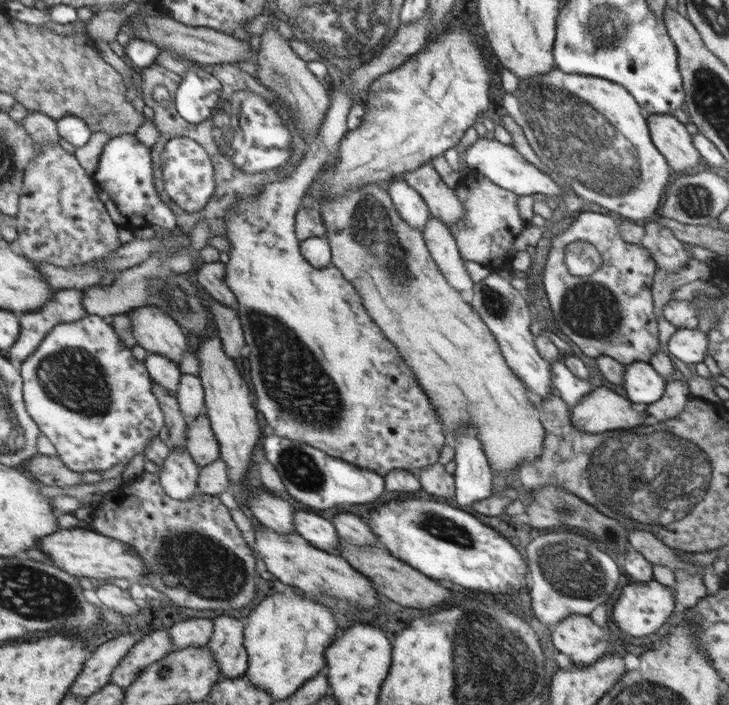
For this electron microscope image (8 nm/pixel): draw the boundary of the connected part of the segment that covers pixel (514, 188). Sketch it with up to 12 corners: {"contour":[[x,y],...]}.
{"contour":[[478,138],[466,166],[517,194],[565,195],[513,146]]}

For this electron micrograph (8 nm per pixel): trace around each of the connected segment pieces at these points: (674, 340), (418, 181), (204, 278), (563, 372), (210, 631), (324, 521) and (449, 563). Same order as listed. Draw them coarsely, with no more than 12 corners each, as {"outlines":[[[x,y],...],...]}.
{"outlines":[[[680,328],[670,337],[672,356],[694,367],[709,347],[708,332]],[[430,162],[404,175],[444,224],[461,222],[464,205]],[[203,263],[193,277],[218,302],[239,308],[227,264]],[[559,359],[553,366],[554,394],[576,406],[594,390]],[[195,618],[174,624],[173,651],[209,645],[215,619]],[[294,510],[295,532],[336,554],[341,538],[330,518]],[[448,503],[368,514],[384,549],[438,582],[517,596],[512,541]]]}

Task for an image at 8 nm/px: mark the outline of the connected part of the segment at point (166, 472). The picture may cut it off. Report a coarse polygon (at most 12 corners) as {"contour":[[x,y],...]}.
{"contour":[[172,448],[161,481],[176,500],[200,492],[200,466],[189,449]]}

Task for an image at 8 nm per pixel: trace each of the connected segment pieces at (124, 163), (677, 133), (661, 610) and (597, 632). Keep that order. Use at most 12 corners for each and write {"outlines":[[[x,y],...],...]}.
{"outlines":[[[113,138],[94,176],[122,229],[180,229],[152,147]],[[647,114],[676,175],[705,163],[674,114]],[[631,581],[612,609],[614,624],[640,638],[659,632],[674,590]],[[590,615],[556,623],[552,644],[574,665],[589,667],[606,652]]]}

